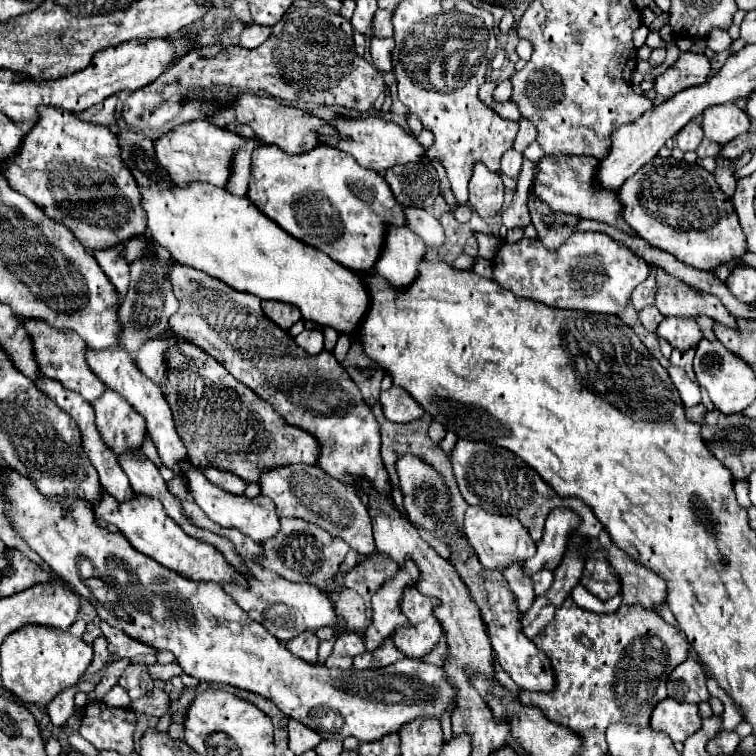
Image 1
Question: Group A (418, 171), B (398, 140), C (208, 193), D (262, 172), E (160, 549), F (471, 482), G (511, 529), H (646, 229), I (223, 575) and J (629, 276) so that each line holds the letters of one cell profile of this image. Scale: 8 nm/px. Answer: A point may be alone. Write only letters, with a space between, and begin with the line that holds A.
A
B
C
D
E I
F
G
H
J

